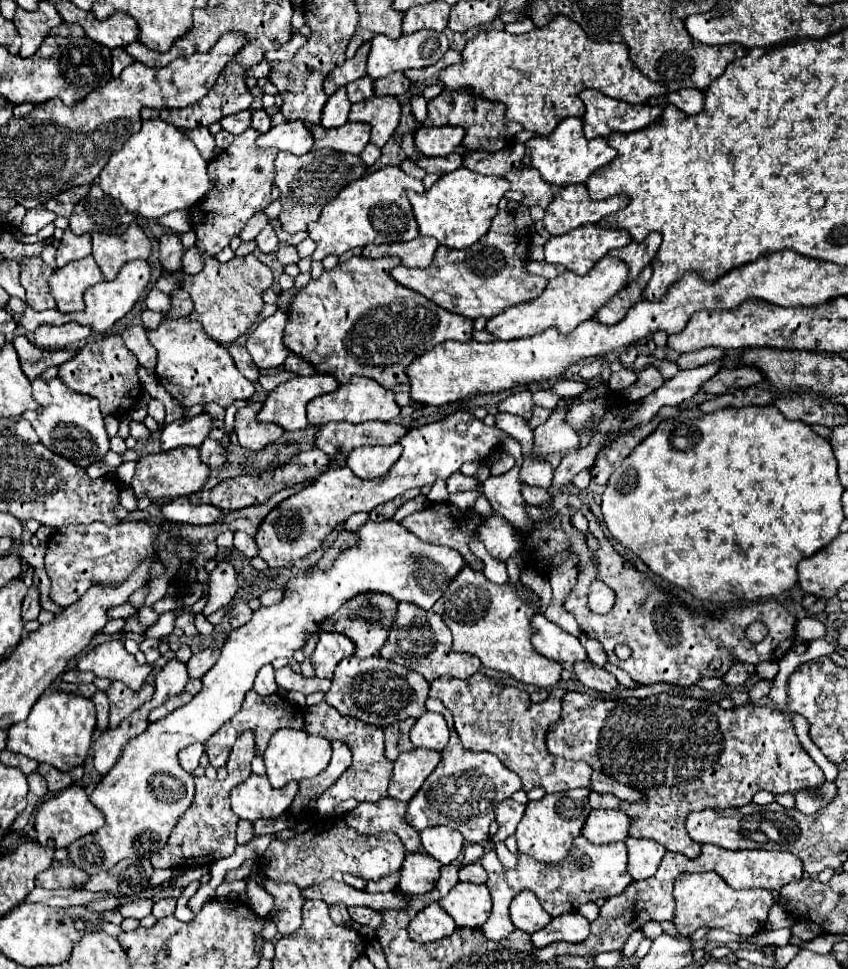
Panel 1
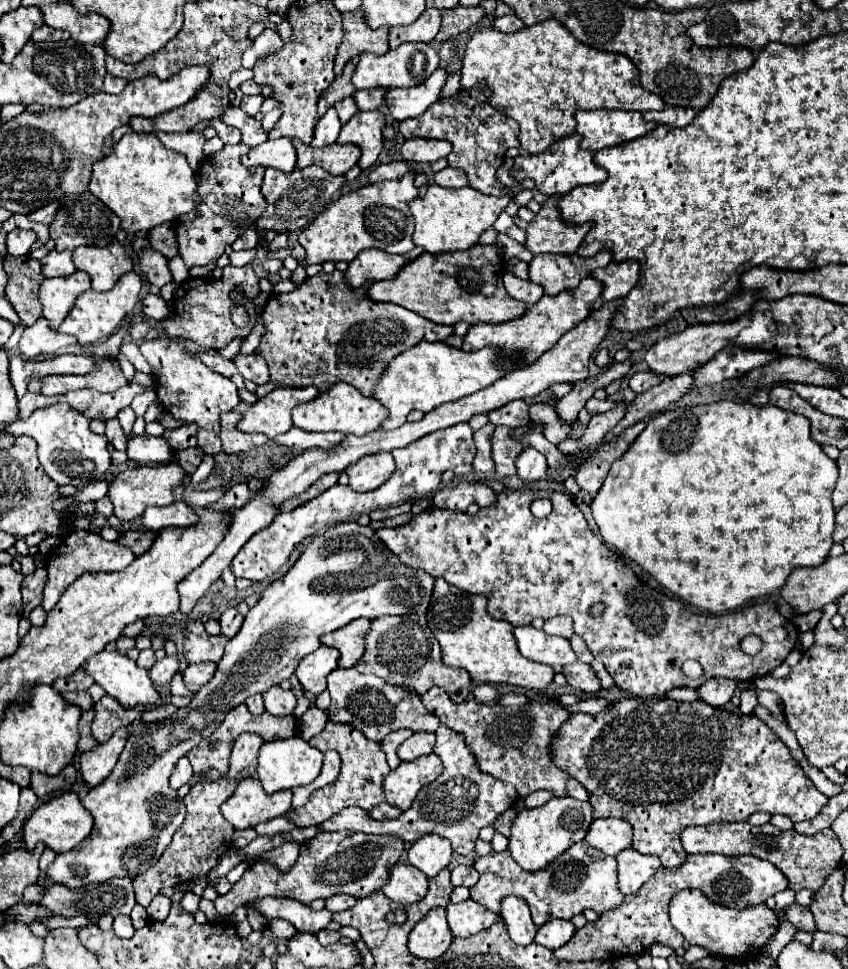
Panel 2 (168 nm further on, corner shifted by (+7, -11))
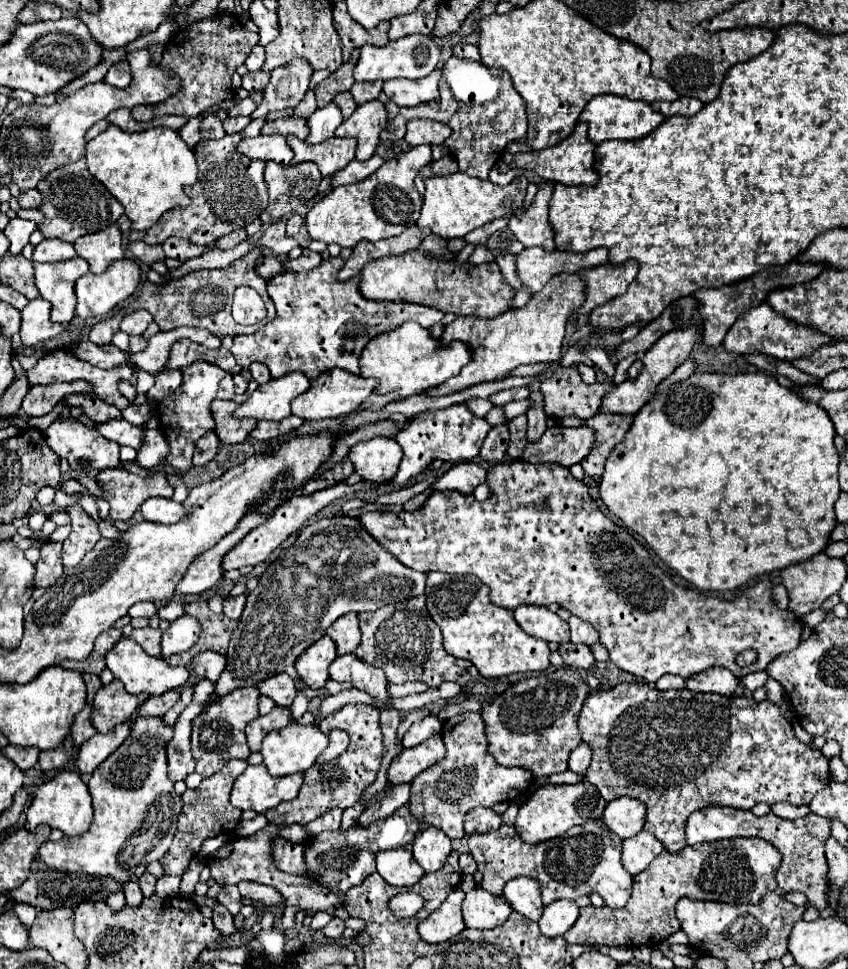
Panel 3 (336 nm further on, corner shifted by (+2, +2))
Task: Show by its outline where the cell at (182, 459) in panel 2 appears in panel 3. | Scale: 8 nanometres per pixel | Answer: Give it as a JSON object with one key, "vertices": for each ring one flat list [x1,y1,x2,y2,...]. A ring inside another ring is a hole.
{"vertices":[[207,432,197,444,195,444,195,454,193,454,193,464,195,466,203,466,209,460,215,458,217,454,217,446,219,446,219,438,215,432]]}

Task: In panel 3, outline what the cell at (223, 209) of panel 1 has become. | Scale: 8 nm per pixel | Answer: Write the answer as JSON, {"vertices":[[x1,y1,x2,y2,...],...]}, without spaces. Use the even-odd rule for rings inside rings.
{"vertices":[[227,134,221,140,203,140,195,148,199,180,185,190,191,198,191,204,165,212,145,232,147,244,163,244,169,236,177,236,189,240,191,244,205,246,237,228,245,228,249,222,259,218,267,206,267,184,263,180,265,162,247,160,247,156,239,154,237,144,241,140,241,134]]}

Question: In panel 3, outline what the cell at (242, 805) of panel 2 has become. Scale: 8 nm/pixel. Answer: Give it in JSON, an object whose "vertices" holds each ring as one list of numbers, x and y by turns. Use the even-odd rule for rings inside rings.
{"vertices":[[263,764,249,766,233,784,231,804,239,810,267,812,279,802,293,800,299,794,301,784,303,774,273,778]]}

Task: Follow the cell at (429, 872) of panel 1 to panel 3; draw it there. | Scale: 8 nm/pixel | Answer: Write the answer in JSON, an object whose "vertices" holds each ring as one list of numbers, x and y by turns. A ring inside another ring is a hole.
{"vertices":[[383,850,377,854,377,872,385,878,387,884,393,886,413,886,419,878,423,878,423,868,415,862,409,850]]}

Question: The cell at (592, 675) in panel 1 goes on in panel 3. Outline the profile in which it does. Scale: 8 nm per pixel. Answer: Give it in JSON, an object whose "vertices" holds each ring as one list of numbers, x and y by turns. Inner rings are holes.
{"vertices":[[563,644,559,646,559,654,563,656,563,662,565,666,571,666,571,668,583,668,583,670,589,670,595,666,595,658,593,658,593,652,589,646,585,644]]}

